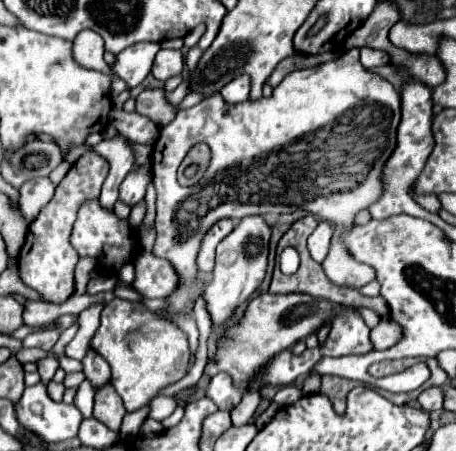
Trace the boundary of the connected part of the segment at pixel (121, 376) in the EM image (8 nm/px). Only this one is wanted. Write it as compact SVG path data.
M119 298L105 304L101 326L91 338L91 348L109 362L111 382L123 398L127 412L147 406L163 388L181 380L191 362L191 348L183 330L169 320L157 318L143 304Z

